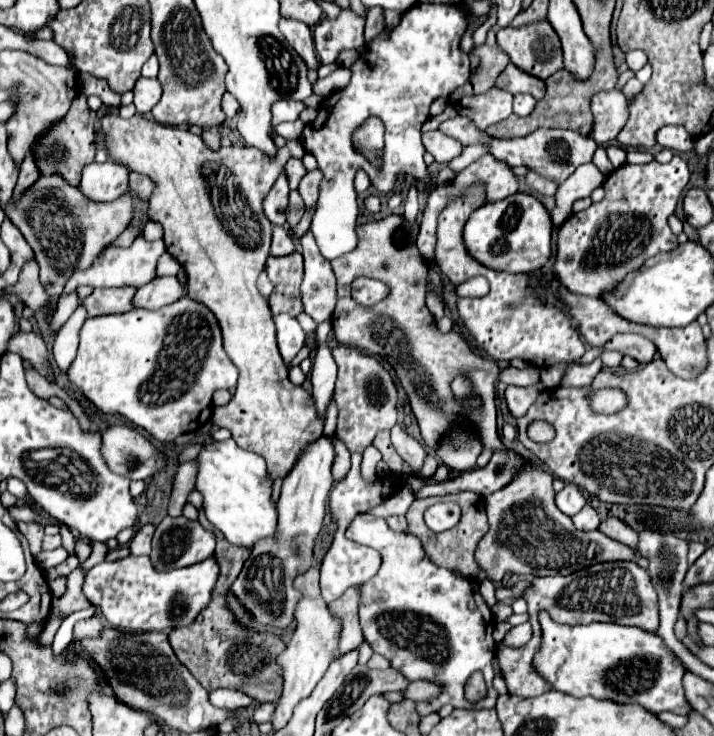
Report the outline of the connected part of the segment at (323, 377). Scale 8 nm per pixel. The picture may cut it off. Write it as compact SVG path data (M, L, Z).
M322 322L316 328L318 348L316 348L316 356L314 356L314 364L312 364L312 372L310 372L312 398L314 398L318 418L322 418L322 420L326 418L328 404L332 402L334 382L336 382L336 362L334 362L334 358L330 354L328 342L326 342L330 330L332 330L330 322Z

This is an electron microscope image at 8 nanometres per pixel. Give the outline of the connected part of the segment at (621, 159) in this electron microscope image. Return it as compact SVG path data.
M608 146L606 152L608 152L608 158L610 158L614 168L620 168L620 166L626 164L626 150L624 148L620 148L620 146Z

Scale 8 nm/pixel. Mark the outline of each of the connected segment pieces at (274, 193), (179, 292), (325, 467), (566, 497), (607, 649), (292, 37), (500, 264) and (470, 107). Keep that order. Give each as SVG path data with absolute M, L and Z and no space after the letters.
M282 174L278 178L278 184L274 184L274 190L270 190L270 194L266 196L264 202L264 210L266 216L270 218L272 224L284 224L286 222L286 208L289 202L289 184L286 182L286 176Z
M156 276L136 290L132 302L134 308L162 308L170 302L176 302L184 294L186 288L176 280L176 276Z
M320 438L314 446L308 446L302 456L298 458L294 472L290 472L284 478L282 484L282 494L278 500L278 526L276 532L270 538L258 540L256 546L252 548L252 554L248 556L248 560L244 562L242 572L238 574L238 578L234 580L234 584L230 586L230 592L238 598L238 602L246 608L246 612L262 626L270 628L270 630L284 630L294 622L294 610L296 604L302 600L302 592L298 592L294 588L294 580L298 574L304 574L312 564L314 564L314 548L316 548L316 540L318 534L322 530L322 520L324 520L324 512L326 512L326 502L328 502L328 494L332 490L332 468L334 462L334 446L332 446L332 438Z
M566 484L566 488L556 494L556 506L558 506L564 514L568 514L568 516L578 514L578 512L584 508L586 502L588 502L588 500L586 500L584 494L580 492L580 488L574 486L574 484Z
M540 614L542 644L534 654L534 670L552 686L568 696L592 696L618 704L638 704L652 714L670 710L688 714L690 704L682 694L682 662L666 648L658 634L620 624L558 624L548 614Z
M280 18L280 32L288 38L290 46L294 46L294 50L298 54L302 54L302 58L306 58L306 64L310 68L318 68L310 26L306 26L304 22L294 20L294 18Z
M514 194L474 210L462 232L468 254L486 268L518 274L540 270L552 254L552 220L546 208L530 194Z
M490 88L480 96L466 96L456 106L462 116L468 116L476 122L478 128L486 130L490 124L506 120L512 114L512 94Z

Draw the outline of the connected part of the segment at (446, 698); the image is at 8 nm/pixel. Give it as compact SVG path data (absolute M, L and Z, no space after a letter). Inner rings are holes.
M358 514L350 528L346 530L346 538L354 542L364 542L366 546L372 546L382 556L382 566L370 578L368 582L360 584L360 626L366 632L366 642L372 646L376 654L382 654L386 660L390 660L390 666L398 670L408 682L414 680L430 680L442 686L442 694L436 698L430 698L426 702L416 702L416 710L420 716L428 716L436 712L444 704L452 704L454 708L464 710L482 710L482 708L494 708L498 700L498 692L492 686L494 680L494 618L490 608L486 606L480 590L476 588L476 582L458 578L454 572L436 566L426 556L422 544L416 536L408 532L394 532L386 524L384 518L376 518L370 514ZM482 670L484 680L488 686L488 698L484 698L480 704L470 704L462 696L462 686L470 678L472 672Z

